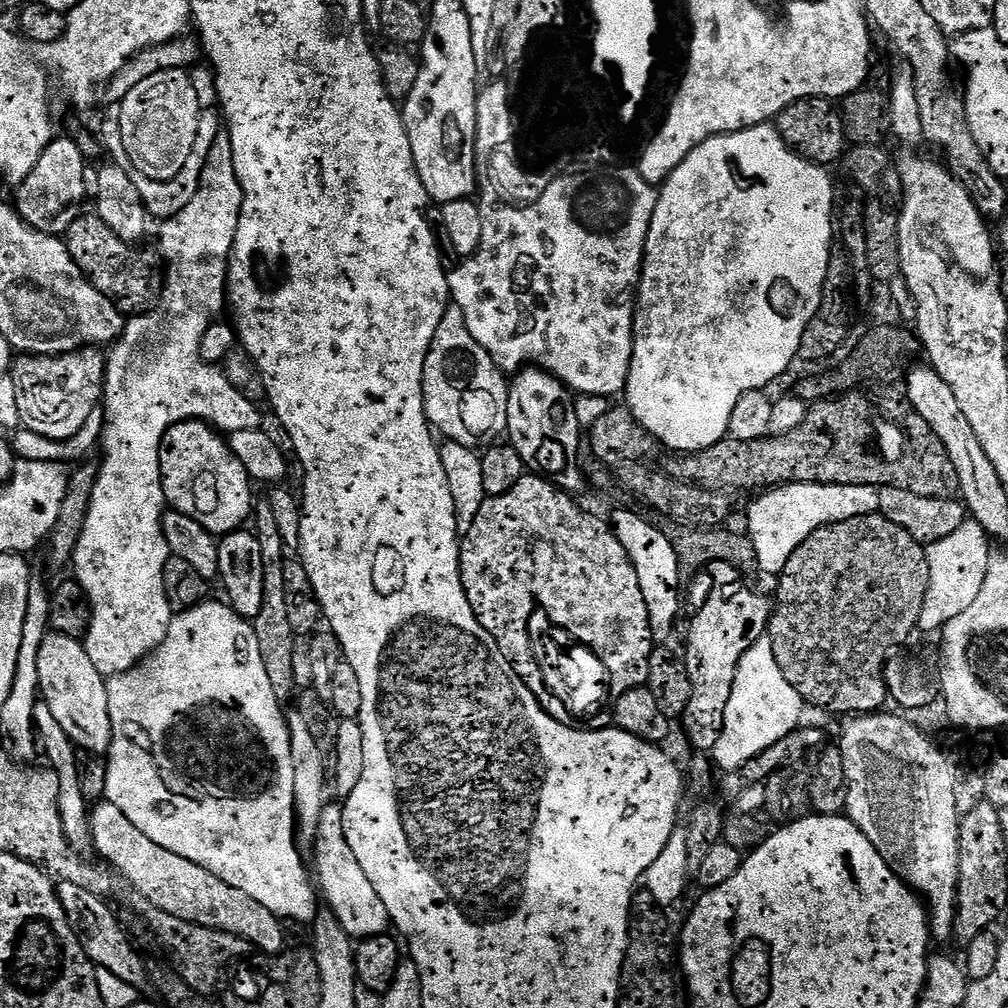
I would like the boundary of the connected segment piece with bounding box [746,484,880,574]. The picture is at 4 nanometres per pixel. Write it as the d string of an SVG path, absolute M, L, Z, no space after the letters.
M785 484L765 491L748 508L746 535L756 551L759 571L779 574L784 571L790 554L806 540L814 530L837 524L855 516L871 516L879 513L877 489L870 486L838 486L837 484Z

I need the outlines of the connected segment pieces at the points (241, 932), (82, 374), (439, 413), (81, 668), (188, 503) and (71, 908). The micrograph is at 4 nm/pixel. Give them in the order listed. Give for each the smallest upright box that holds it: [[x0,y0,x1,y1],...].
[[88,802,285,954],[10,346,106,440],[424,310,508,450],[37,634,112,753],[158,420,253,534],[58,880,150,989]]

